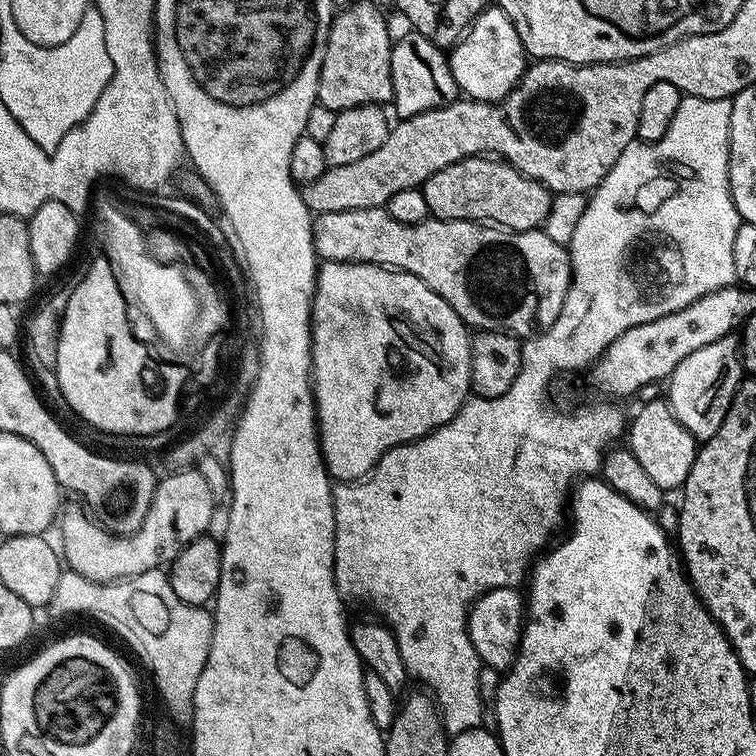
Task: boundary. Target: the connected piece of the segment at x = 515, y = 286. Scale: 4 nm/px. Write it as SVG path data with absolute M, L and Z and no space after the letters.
M387 207L367 208L366 210L338 210L334 214L322 214L316 216L312 225L312 244L316 247L317 257L324 262L354 262L355 264L380 264L383 268L395 268L398 272L414 274L434 294L441 296L450 307L462 318L469 329L480 332L507 332L508 335L517 338L531 338L538 332L544 332L555 322L562 306L566 302L568 287L572 284L572 259L568 257L568 249L563 244L554 242L543 230L531 228L525 232L509 232L508 229L499 226L489 226L484 222L474 220L438 220L429 218L420 224L403 224L394 222L390 218Z

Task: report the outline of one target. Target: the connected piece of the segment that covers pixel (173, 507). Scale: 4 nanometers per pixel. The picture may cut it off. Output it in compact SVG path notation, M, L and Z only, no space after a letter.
M176 470L168 477L161 479L156 485L156 493L152 499L150 510L142 522L138 531L130 536L117 536L108 531L103 524L97 522L83 507L65 507L58 523L62 528L63 545L65 552L62 557L63 563L71 571L84 576L85 581L93 580L96 584L108 584L119 582L130 576L140 576L144 572L155 572L161 566L171 565L184 547L197 538L205 535L212 524L212 488L208 485L206 477L200 470Z

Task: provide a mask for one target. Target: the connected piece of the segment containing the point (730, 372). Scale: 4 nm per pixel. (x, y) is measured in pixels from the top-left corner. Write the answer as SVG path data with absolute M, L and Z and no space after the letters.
M735 335L723 336L718 342L710 342L710 346L702 346L702 350L694 350L694 354L678 362L666 381L666 399L686 430L690 430L695 440L703 442L718 434L718 426L722 426L745 376L741 341Z

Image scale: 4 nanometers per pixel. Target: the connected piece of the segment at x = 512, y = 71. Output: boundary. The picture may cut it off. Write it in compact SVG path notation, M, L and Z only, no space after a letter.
M489 6L478 14L472 27L447 53L447 58L457 89L469 100L491 104L507 98L530 63L522 46L522 38L518 38L518 30L514 30L514 22L510 22L508 15L495 6Z

